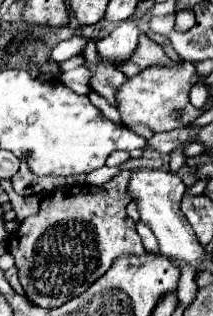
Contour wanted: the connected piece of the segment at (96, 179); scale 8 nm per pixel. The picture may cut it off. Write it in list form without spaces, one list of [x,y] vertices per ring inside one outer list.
[[[103,166],[93,172],[90,172],[86,175],[85,184],[90,186],[100,186],[101,184],[105,184],[111,180],[111,178],[115,177],[119,174],[121,170],[118,167],[107,167]]]

